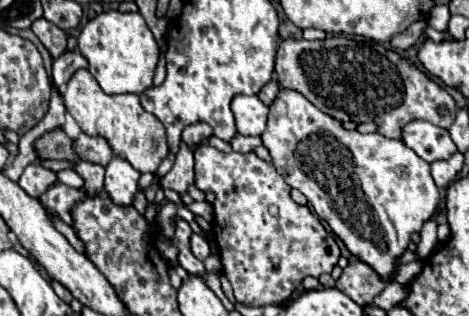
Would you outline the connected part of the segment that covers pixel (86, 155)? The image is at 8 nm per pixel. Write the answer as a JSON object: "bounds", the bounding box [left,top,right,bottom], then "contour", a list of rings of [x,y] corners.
{"bounds":[73,134,113,166],"contour":[[[79,134],[73,140],[73,152],[79,156],[79,160],[85,160],[91,164],[101,164],[101,166],[107,166],[109,160],[113,158],[113,152],[103,138],[87,136],[87,134]]]}

